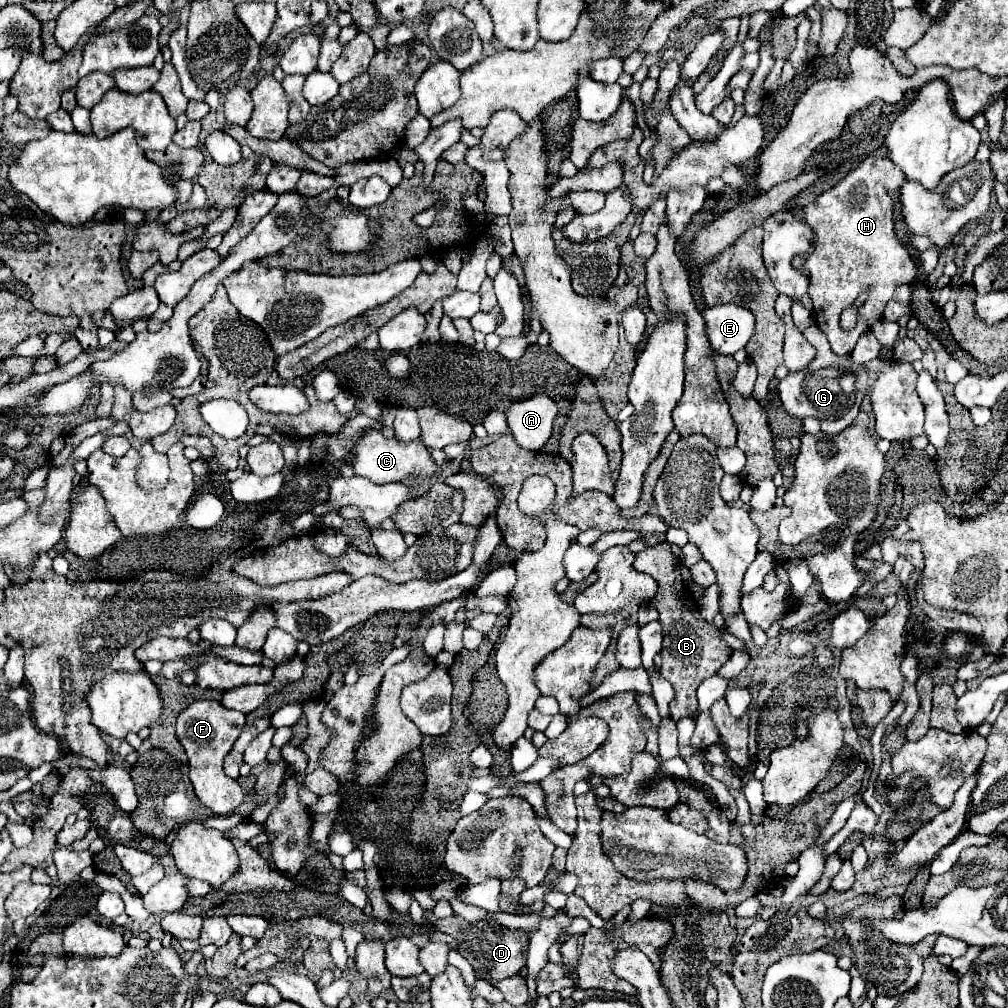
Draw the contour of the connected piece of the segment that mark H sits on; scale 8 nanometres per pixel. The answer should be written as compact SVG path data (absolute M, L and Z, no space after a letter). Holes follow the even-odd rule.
M866 158L836 186L804 208L804 220L814 230L814 250L804 256L804 268L810 278L808 294L814 302L814 320L838 356L852 354L858 336L882 318L882 310L892 298L894 288L916 278L916 266L908 250L894 236L892 222L894 198L904 182L904 174L888 158ZM860 294L868 298L860 304L858 324L852 332L844 332L840 328L840 314L850 308Z

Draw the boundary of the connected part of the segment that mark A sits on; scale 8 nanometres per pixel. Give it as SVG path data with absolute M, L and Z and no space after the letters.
M536 394L532 398L514 402L506 410L506 420L516 442L528 452L538 452L552 436L556 404L546 394Z

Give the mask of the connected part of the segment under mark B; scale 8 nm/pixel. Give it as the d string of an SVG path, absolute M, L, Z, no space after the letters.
M662 542L656 548L644 548L634 558L634 568L638 572L646 572L658 582L658 592L654 596L654 606L660 612L660 622L664 626L664 648L660 652L662 656L662 668L660 674L674 686L676 698L670 702L670 718L678 722L680 718L694 718L698 708L696 690L702 680L714 676L720 666L730 658L732 648L722 640L720 630L714 624L708 624L700 612L694 596L688 592L680 578L682 562L678 556L672 554L670 544Z

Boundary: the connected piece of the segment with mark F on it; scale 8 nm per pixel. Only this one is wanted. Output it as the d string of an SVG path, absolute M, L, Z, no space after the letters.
M196 700L184 712L180 712L176 720L176 736L188 754L188 768L190 768L188 776L196 790L196 796L204 806L208 806L220 816L232 814L236 806L242 804L244 796L253 796L257 805L266 802L268 797L266 790L260 793L254 790L242 790L242 786L234 778L224 774L224 758L238 740L240 730L244 730L244 724L246 724L246 716L242 712L228 710L214 700Z

